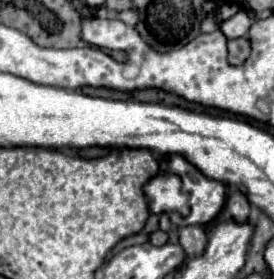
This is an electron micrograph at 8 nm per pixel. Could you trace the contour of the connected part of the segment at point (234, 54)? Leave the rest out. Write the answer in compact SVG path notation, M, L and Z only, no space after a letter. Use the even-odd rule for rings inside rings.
M228 40L228 60L230 64L238 66L240 62L244 62L250 54L250 42L246 40Z

